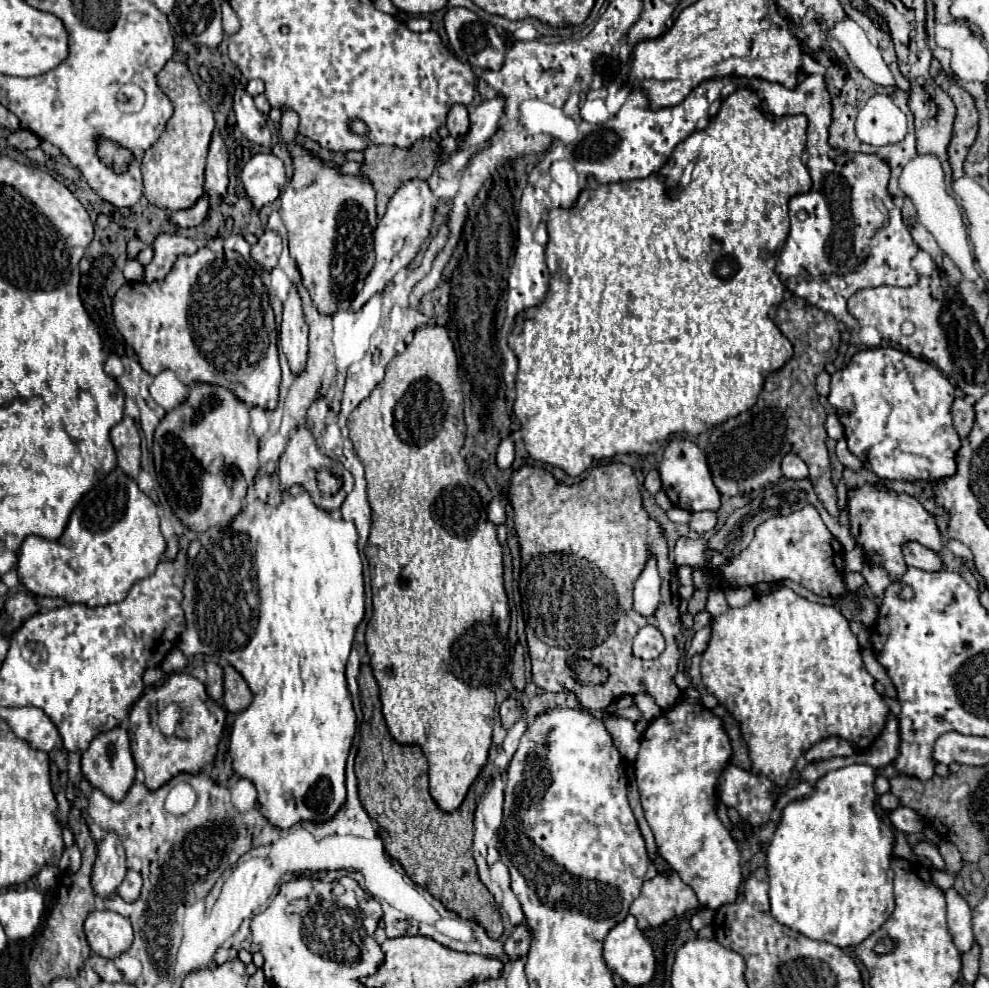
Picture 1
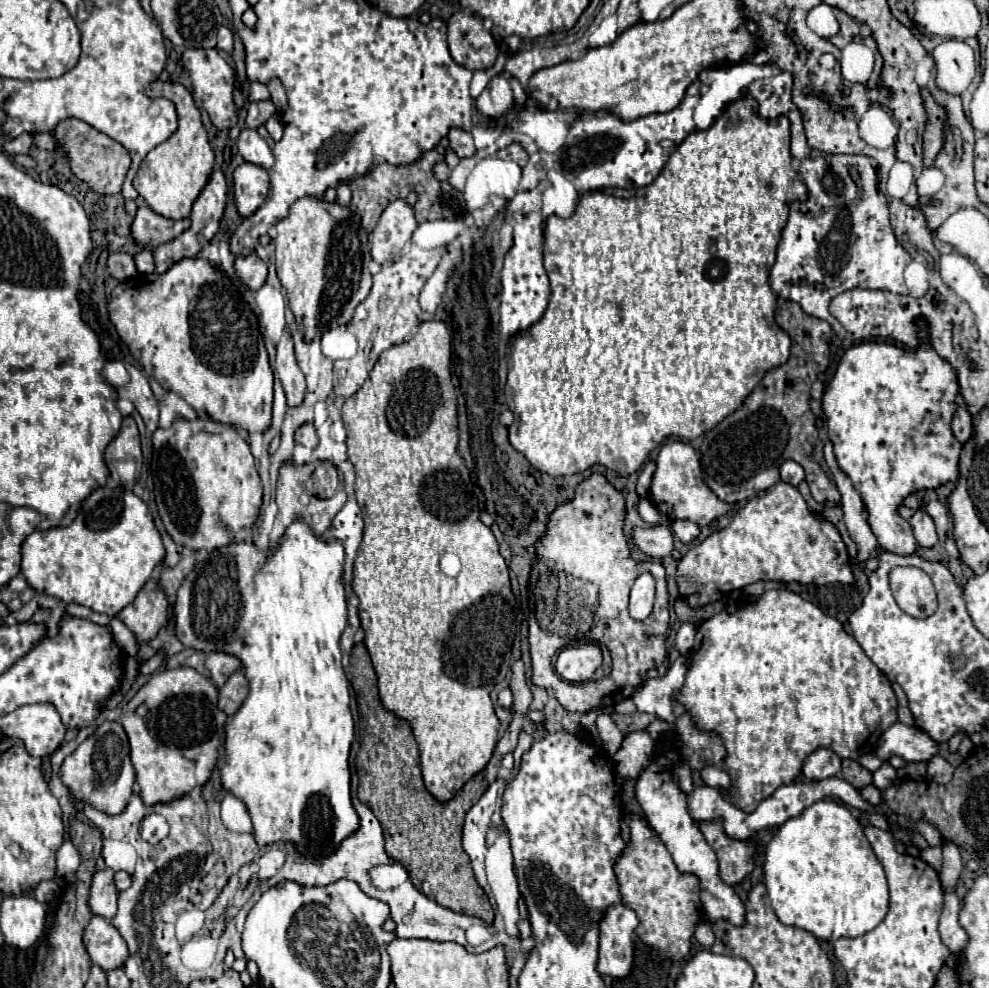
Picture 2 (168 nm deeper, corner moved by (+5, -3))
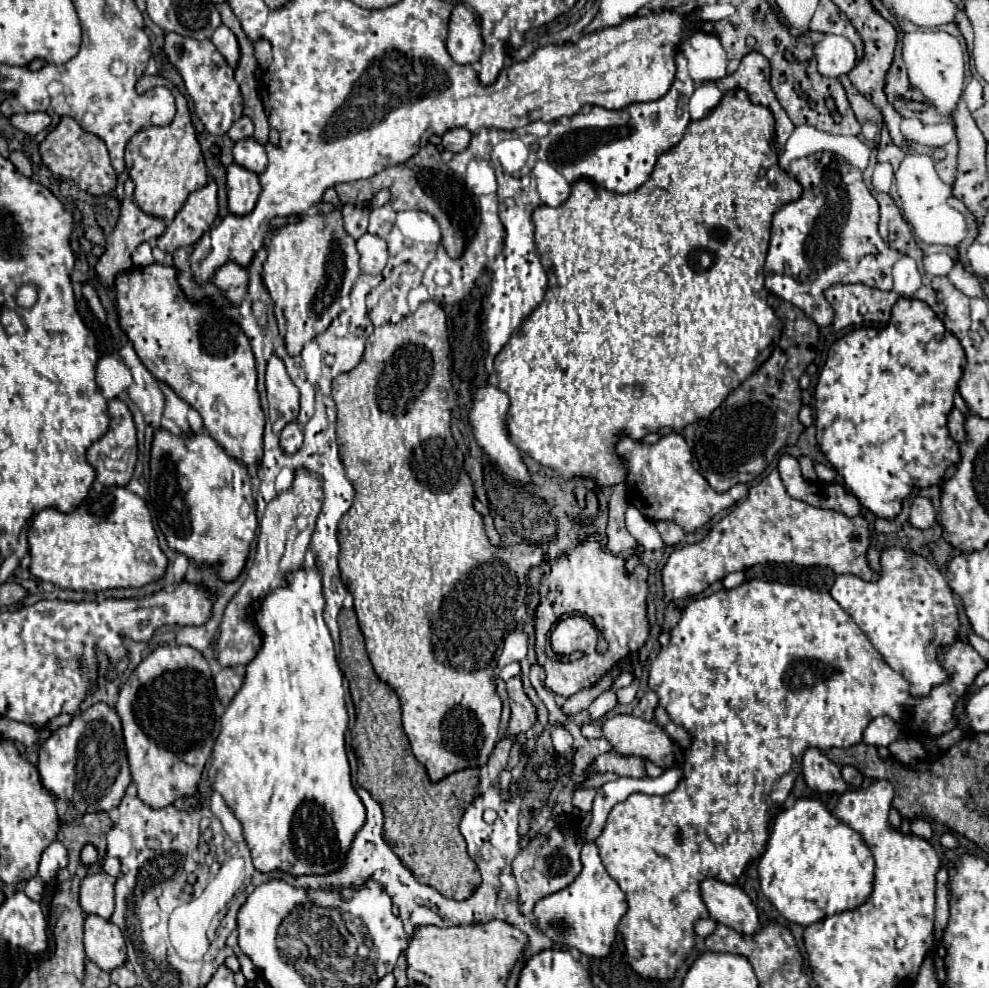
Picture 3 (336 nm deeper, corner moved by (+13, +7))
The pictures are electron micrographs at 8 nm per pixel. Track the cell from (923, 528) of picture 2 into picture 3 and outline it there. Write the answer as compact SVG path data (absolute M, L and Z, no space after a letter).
M916 497L912 501L912 511L910 511L910 523L916 527L916 529L928 529L936 519L936 513L934 513L934 507L928 499L924 497Z

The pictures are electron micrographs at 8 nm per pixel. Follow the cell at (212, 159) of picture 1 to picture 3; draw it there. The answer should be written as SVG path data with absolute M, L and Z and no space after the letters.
M208 181L202 189L188 195L184 207L176 213L174 221L158 237L158 249L172 253L178 247L196 243L204 231L208 231L218 215L216 201L216 183Z

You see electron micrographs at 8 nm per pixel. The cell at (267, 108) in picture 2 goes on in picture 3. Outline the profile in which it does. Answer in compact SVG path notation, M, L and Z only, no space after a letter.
M244 115L244 117L240 117L240 119L234 121L234 125L232 125L230 131L228 131L228 137L230 137L232 141L238 141L238 137L250 137L252 131L254 131L254 123L252 123L250 117Z

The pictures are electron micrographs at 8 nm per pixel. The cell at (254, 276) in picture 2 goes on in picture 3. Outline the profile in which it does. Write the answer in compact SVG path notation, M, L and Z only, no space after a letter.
M228 261L216 271L214 281L234 305L240 305L248 291L248 269L234 261Z

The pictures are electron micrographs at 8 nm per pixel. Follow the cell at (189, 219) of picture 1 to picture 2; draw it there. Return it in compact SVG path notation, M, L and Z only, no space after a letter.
M142 203L138 205L132 223L132 237L138 247L158 247L182 235L182 231L186 231L188 227L190 227L190 219L172 221L154 213L146 203Z

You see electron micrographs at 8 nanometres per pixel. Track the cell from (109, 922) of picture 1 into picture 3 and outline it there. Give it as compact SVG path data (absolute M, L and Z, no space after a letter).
M86 915L84 949L86 949L86 957L104 971L112 971L120 967L126 959L122 931L114 923L98 915Z

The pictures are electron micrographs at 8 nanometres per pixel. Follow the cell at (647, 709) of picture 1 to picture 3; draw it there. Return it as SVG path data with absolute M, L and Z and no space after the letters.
M614 691L602 693L598 699L594 699L594 701L590 703L590 715L592 715L592 719L604 717L616 703L618 703L618 699L616 699L616 693L614 693Z

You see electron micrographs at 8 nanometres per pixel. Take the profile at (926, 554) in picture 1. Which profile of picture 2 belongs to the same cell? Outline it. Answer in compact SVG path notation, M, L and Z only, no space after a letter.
M916 319L916 323L920 343L912 351L878 341L850 347L842 355L836 375L822 397L822 409L828 419L828 439L834 445L836 463L862 495L868 525L876 535L880 547L898 555L910 555L916 551L912 527L904 517L898 515L898 507L908 495L916 491L938 489L948 481L956 481L962 449L962 443L958 443L950 429L952 415L956 411L954 399L958 395L958 379L950 363L946 363L946 359L942 359L934 351L934 347L930 347L928 323L924 319Z

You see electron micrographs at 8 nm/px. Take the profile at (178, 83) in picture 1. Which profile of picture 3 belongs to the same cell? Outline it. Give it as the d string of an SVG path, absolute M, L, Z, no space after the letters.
M144 75L136 83L136 91L144 93L156 85L168 87L174 97L176 97L176 117L168 127L150 127L140 133L136 133L130 143L126 145L126 171L130 179L136 185L134 199L138 207L150 215L162 217L166 221L172 221L174 215L182 209L186 197L204 187L208 181L208 169L202 157L200 143L196 139L196 129L190 119L188 111L188 101L186 97L178 91L174 83L170 83L164 77L154 77L154 75Z

